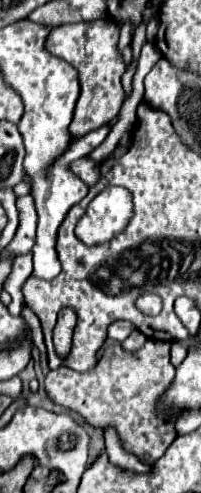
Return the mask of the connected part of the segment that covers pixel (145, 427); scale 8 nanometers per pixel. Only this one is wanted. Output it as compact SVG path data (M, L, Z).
M149 339L139 351L133 351L133 353L121 349L119 343L107 345L103 357L97 363L97 369L93 369L89 373L77 373L65 365L49 371L45 375L45 393L53 403L67 407L71 411L77 411L93 429L105 431L107 427L113 427L117 431L125 451L133 453L137 459L145 457L145 463L155 463L177 437L175 423L169 417L161 415L155 407L161 393L167 389L167 385L175 377L175 367L169 359L169 349L171 349L169 341L157 341L157 339Z

